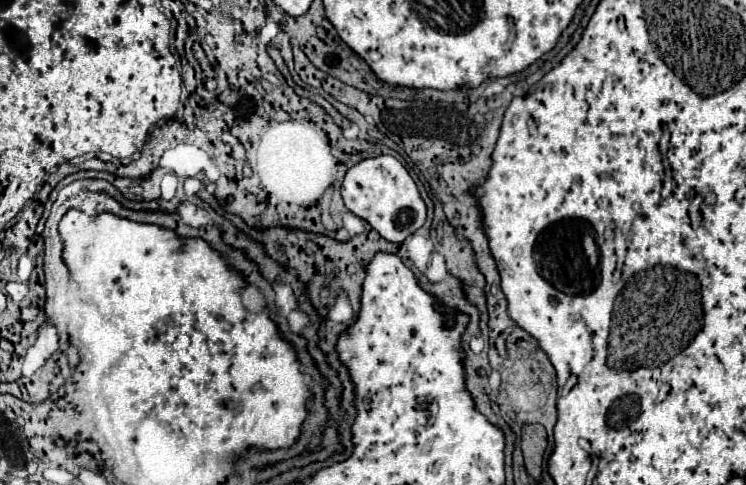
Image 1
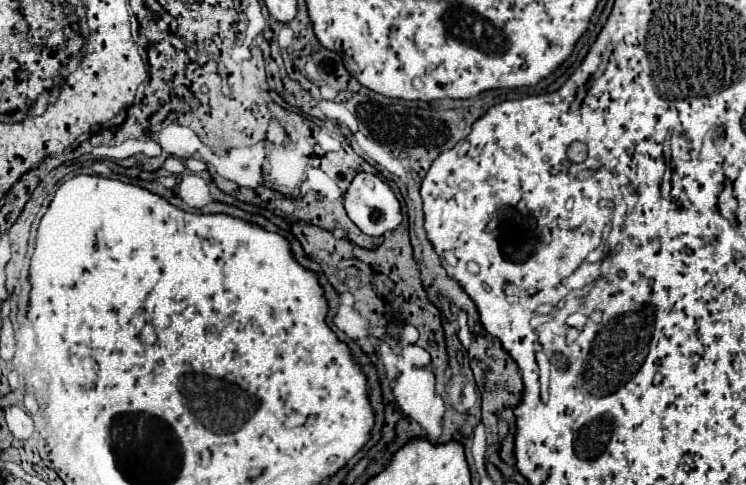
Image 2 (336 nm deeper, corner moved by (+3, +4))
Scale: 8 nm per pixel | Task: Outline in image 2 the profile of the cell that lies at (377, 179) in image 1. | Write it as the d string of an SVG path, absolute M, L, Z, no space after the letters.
M357 173L343 197L345 201L345 211L349 215L349 219L365 233L365 235L371 235L371 237L381 237L385 235L387 231L395 231L401 221L403 221L403 215L401 215L401 203L399 199L395 197L393 189L383 181L379 179L377 175L373 173Z

